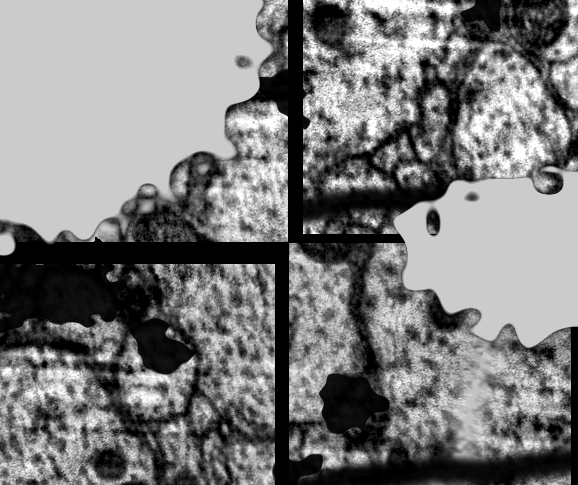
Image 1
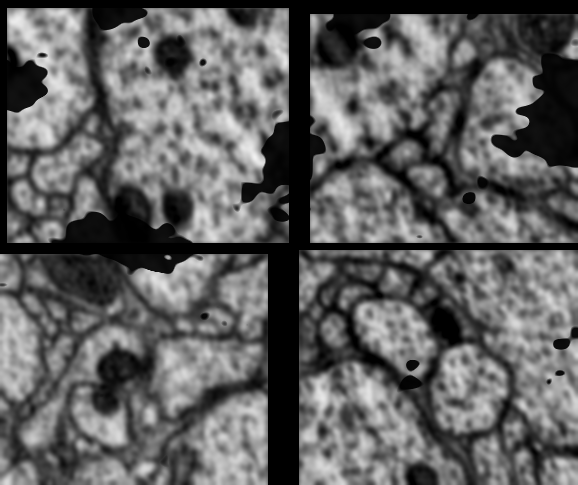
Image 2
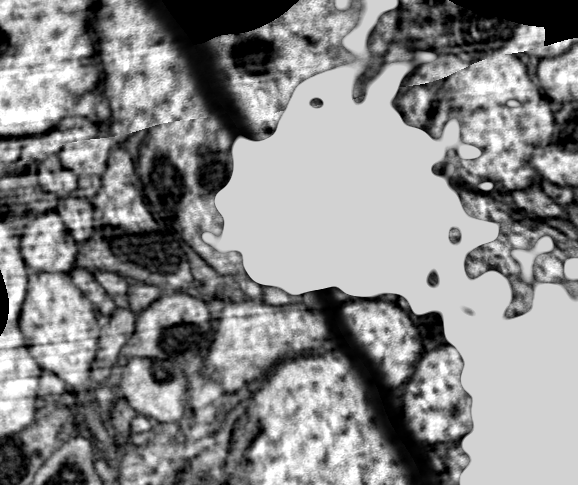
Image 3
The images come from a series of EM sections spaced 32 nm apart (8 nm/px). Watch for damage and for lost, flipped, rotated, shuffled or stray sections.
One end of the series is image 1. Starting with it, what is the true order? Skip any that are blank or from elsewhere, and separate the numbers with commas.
1, 3, 2

